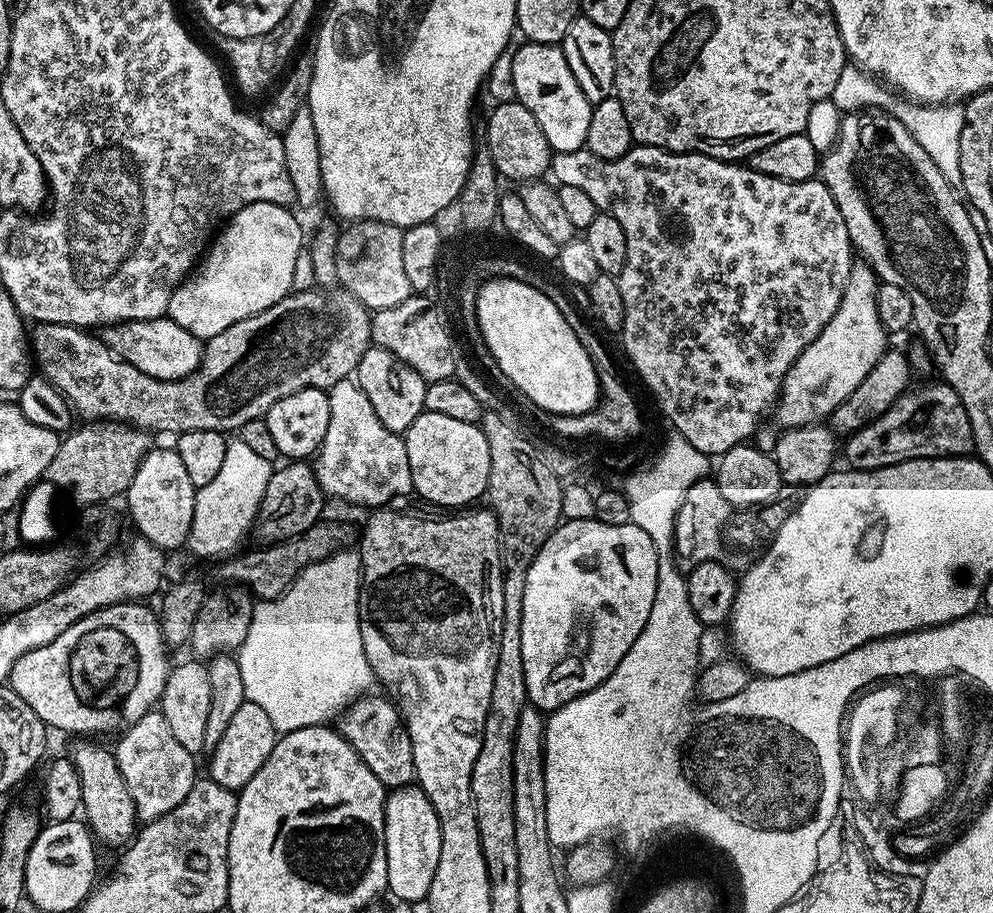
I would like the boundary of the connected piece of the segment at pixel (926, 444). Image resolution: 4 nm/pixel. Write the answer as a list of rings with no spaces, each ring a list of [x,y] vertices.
[[[937,382],[937,384],[924,384],[921,388],[909,387],[907,392],[901,394],[874,422],[862,426],[853,436],[847,437],[842,444],[844,460],[849,469],[857,472],[873,472],[886,466],[901,464],[907,460],[929,460],[935,456],[972,456],[976,443],[974,434],[970,430],[970,418],[966,418],[966,406],[962,406],[962,398],[954,394],[949,384]]]

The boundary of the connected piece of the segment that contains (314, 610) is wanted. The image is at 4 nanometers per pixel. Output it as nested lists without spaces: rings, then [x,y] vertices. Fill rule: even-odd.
[[[341,550],[301,570],[296,581],[277,600],[261,600],[253,607],[250,634],[238,649],[244,698],[262,706],[277,733],[293,732],[311,724],[324,724],[374,684],[372,667],[362,646],[360,629],[360,554]]]

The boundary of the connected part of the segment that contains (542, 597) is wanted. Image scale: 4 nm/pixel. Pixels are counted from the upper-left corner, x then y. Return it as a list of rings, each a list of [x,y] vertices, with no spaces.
[[[594,518],[588,520],[565,519],[556,531],[550,534],[550,538],[538,550],[530,570],[526,574],[526,594],[522,594],[522,666],[526,670],[526,690],[531,707],[540,709],[545,714],[551,714],[566,702],[594,690],[594,686],[603,684],[605,678],[612,673],[622,662],[626,650],[634,646],[638,634],[646,626],[650,618],[650,606],[654,606],[654,590],[658,586],[658,566],[661,556],[654,550],[654,542],[646,530],[642,530],[634,523],[626,523],[622,526],[606,526],[606,522],[598,522]]]

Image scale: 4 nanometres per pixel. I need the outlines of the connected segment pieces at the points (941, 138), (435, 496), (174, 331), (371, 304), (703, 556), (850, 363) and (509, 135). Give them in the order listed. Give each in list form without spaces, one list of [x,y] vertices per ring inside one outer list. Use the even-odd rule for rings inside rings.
[[[855,66],[844,67],[830,99],[844,114],[861,110],[890,112],[894,118],[898,118],[902,122],[902,126],[906,126],[906,130],[910,130],[910,134],[914,134],[918,146],[922,146],[922,150],[926,150],[926,154],[930,154],[930,158],[934,158],[938,170],[942,170],[942,178],[946,178],[949,186],[957,190],[963,189],[962,166],[960,165],[960,143],[964,125],[963,107],[948,104],[925,106],[907,98],[897,98],[876,77],[868,75],[863,68]]]
[[[423,412],[403,433],[415,495],[441,504],[444,510],[460,510],[488,491],[490,446],[480,424],[457,422],[442,414]]]
[[[162,315],[156,320],[127,320],[125,324],[109,324],[103,329],[102,339],[115,356],[138,366],[142,374],[150,374],[159,380],[186,378],[200,367],[204,344],[190,330],[182,330],[178,322]]]
[[[361,220],[347,225],[348,228],[336,237],[336,265],[338,266],[338,284],[354,298],[358,298],[370,310],[379,310],[398,306],[413,295],[410,278],[406,278],[406,269],[402,263],[403,231],[392,224],[383,224],[377,220]]]
[[[705,478],[694,482],[694,486],[686,490],[686,498],[676,515],[675,555],[680,555],[688,566],[702,562],[718,562],[733,570],[746,570],[767,552],[768,545],[772,543],[778,530],[782,530],[786,518],[790,518],[790,514],[798,510],[804,500],[804,493],[803,487],[785,484],[770,504],[736,508],[726,502],[715,479]]]
[[[867,262],[853,263],[850,278],[846,282],[846,290],[842,294],[842,302],[834,318],[830,318],[822,334],[818,334],[818,338],[814,338],[814,342],[810,342],[810,346],[806,346],[806,350],[798,354],[794,366],[790,366],[782,382],[780,397],[774,405],[774,417],[776,416],[777,422],[781,424],[781,429],[819,424],[825,418],[831,417],[832,411],[842,402],[846,402],[846,398],[850,398],[850,393],[862,382],[862,378],[866,378],[866,374],[870,374],[870,370],[874,368],[874,362],[878,362],[878,358],[886,351],[886,344],[884,344],[886,333],[878,318],[876,305],[877,287],[878,277],[871,266]]]
[[[517,99],[508,104],[497,103],[495,107],[488,116],[486,147],[497,173],[505,181],[527,182],[541,179],[551,169],[554,155],[546,134],[542,134],[542,126],[538,126],[534,114],[530,114],[530,110],[526,110],[526,106],[522,106]]]

